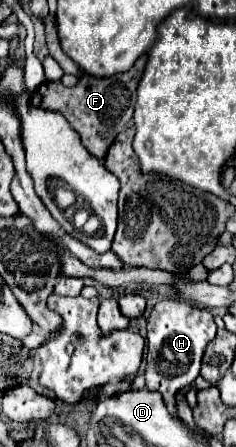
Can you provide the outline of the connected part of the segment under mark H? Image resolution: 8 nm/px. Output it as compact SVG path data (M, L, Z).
M159 301L149 319L147 319L147 387L153 391L159 391L163 395L163 401L169 409L169 413L173 417L177 417L177 409L175 409L175 395L181 387L191 385L197 375L199 375L199 367L201 367L201 357L203 351L207 347L209 341L213 341L217 335L217 325L213 321L213 315L207 309L197 309L189 303L181 303L181 301Z

